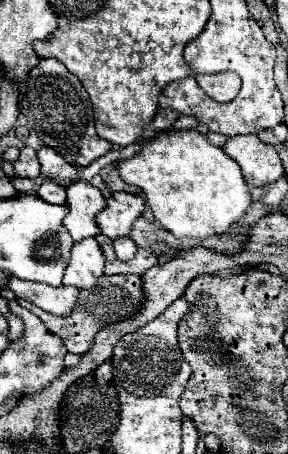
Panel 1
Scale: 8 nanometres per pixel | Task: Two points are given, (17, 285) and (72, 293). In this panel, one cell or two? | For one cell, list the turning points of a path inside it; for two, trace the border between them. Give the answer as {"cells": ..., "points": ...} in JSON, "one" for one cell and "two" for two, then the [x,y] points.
{"cells":"one","points":[[45,292]]}

